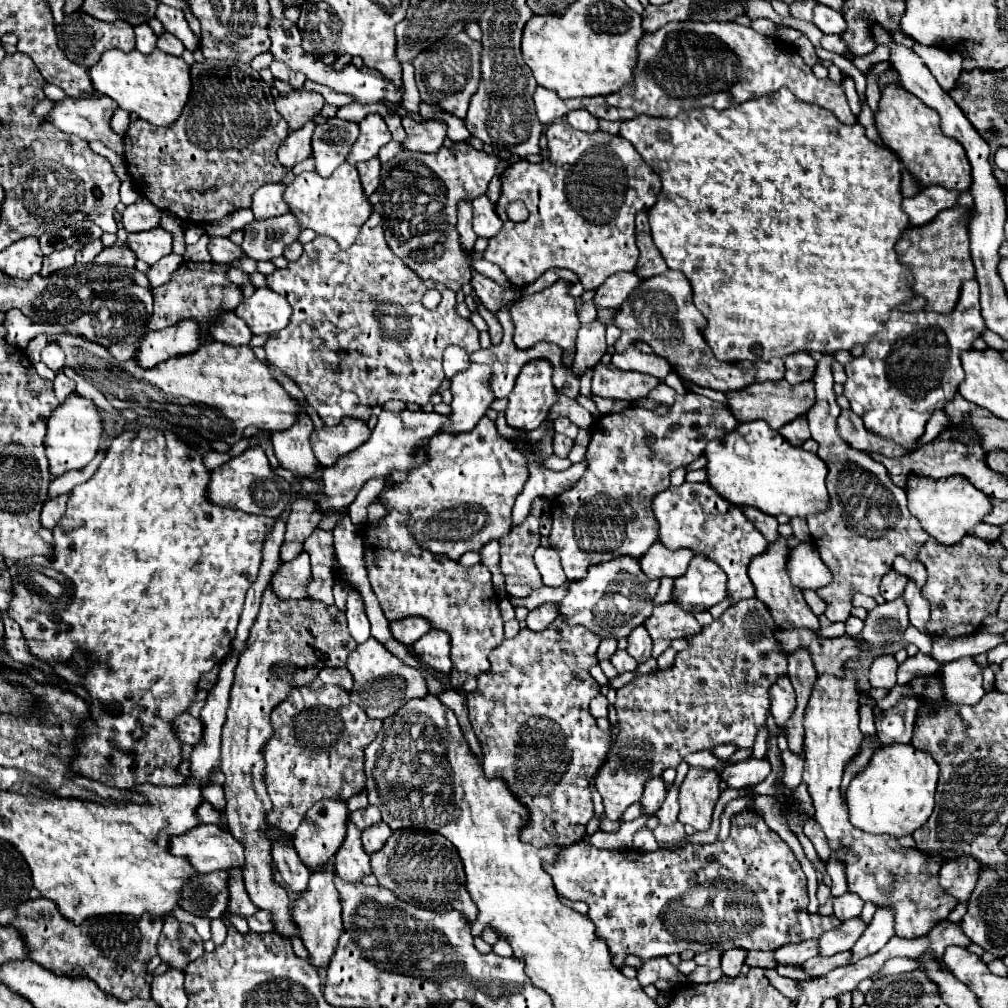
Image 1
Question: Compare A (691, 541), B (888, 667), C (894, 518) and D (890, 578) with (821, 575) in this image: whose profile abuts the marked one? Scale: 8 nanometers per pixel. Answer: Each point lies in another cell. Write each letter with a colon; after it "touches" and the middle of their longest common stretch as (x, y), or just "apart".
A: apart
B: apart
C: touches (825, 565)
D: apart

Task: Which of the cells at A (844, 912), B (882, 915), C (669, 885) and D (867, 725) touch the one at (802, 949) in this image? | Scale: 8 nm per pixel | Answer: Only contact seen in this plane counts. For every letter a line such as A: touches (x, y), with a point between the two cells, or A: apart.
A: apart
B: apart
C: touches (795, 943)
D: apart

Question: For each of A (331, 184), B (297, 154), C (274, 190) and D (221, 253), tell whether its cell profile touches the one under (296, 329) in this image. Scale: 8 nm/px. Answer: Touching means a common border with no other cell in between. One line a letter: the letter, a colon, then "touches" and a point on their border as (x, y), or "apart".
A: touches (352, 242)
B: apart
C: apart
D: apart

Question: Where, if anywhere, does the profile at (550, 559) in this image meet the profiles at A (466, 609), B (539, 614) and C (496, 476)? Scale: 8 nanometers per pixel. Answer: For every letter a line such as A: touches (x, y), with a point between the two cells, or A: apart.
A: apart
B: apart
C: apart

